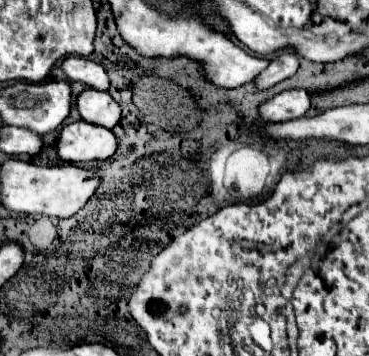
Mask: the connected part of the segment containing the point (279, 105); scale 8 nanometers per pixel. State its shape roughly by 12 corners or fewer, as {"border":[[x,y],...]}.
{"border":[[286,90],[260,106],[266,122],[288,122],[310,110],[306,90]]}

